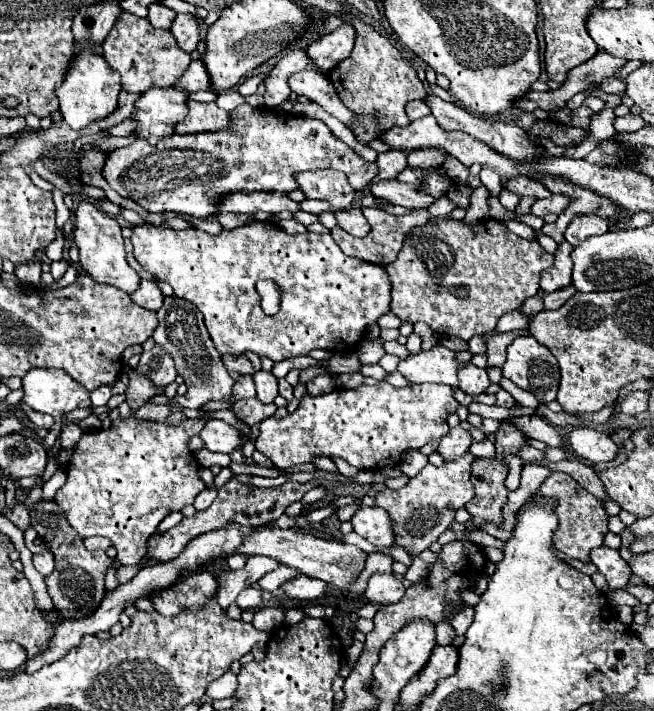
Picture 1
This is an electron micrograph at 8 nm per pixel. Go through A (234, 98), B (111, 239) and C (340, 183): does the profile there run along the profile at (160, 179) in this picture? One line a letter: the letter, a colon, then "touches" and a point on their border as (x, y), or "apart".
A: touches (236, 106)
B: apart
C: touches (323, 169)

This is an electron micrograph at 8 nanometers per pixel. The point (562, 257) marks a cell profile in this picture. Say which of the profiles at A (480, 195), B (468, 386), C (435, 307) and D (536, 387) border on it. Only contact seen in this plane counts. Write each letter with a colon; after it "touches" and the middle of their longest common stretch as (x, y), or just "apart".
A: apart
B: apart
C: touches (543, 271)
D: apart

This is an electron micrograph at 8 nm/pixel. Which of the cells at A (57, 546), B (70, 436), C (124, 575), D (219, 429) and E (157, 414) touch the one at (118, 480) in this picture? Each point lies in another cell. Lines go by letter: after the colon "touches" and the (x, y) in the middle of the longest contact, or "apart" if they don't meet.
A: touches (67, 519)
B: touches (78, 440)
C: touches (129, 565)
D: touches (203, 427)
E: touches (148, 419)

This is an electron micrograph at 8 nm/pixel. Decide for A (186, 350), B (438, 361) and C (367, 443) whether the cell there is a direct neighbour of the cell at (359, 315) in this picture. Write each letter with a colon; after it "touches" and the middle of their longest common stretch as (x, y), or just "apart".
A: touches (203, 321)
B: apart
C: apart

